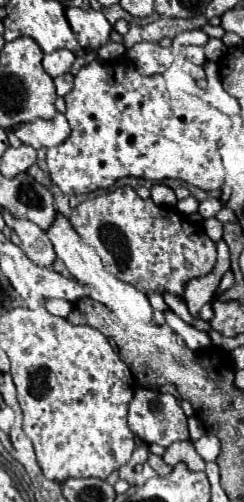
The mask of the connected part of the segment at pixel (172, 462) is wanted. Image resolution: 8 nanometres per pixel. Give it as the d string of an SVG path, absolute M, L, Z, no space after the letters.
M174 442L174 444L166 450L166 454L164 454L164 462L166 462L168 466L176 466L176 464L180 464L180 462L188 464L188 462L192 462L192 460L194 460L194 472L204 470L206 462L200 458L200 454L194 450L194 446L192 446L190 442Z

